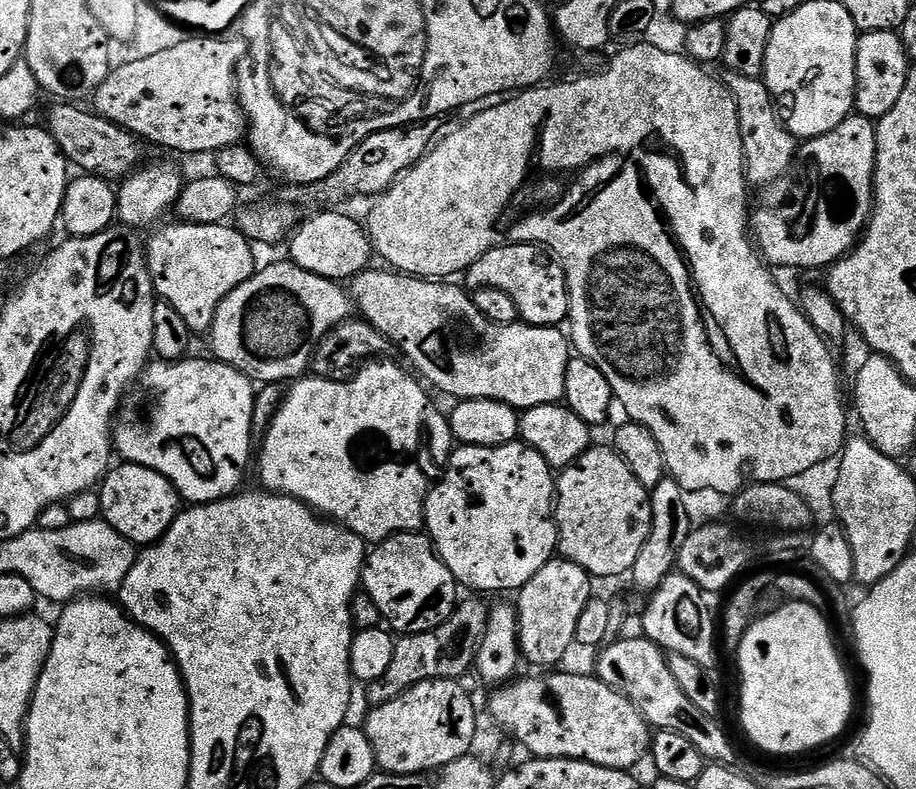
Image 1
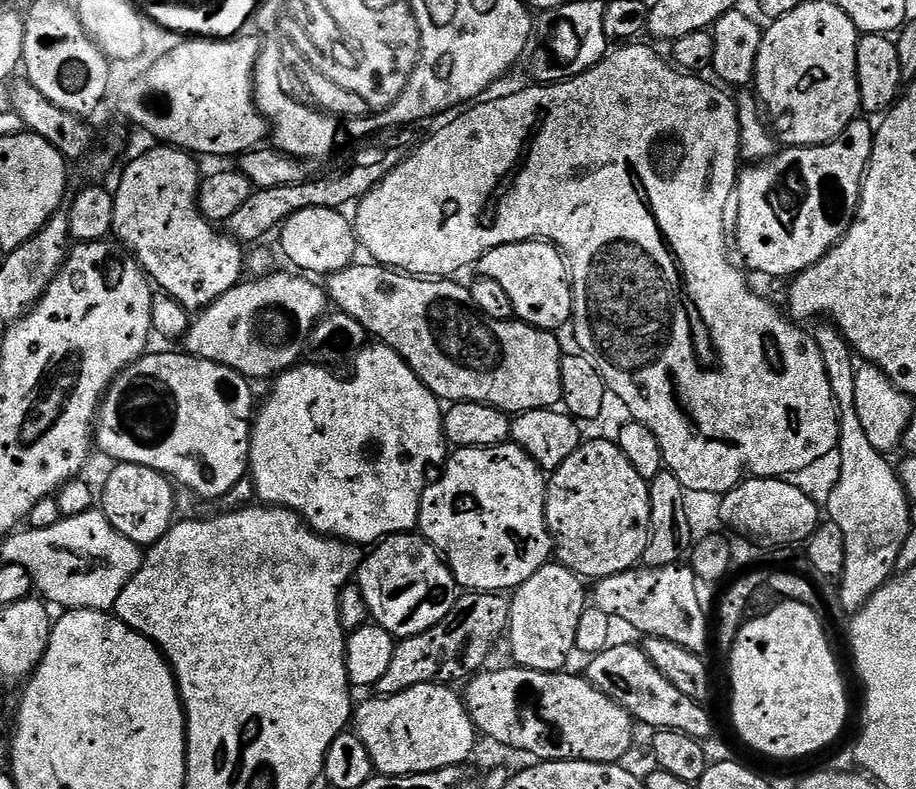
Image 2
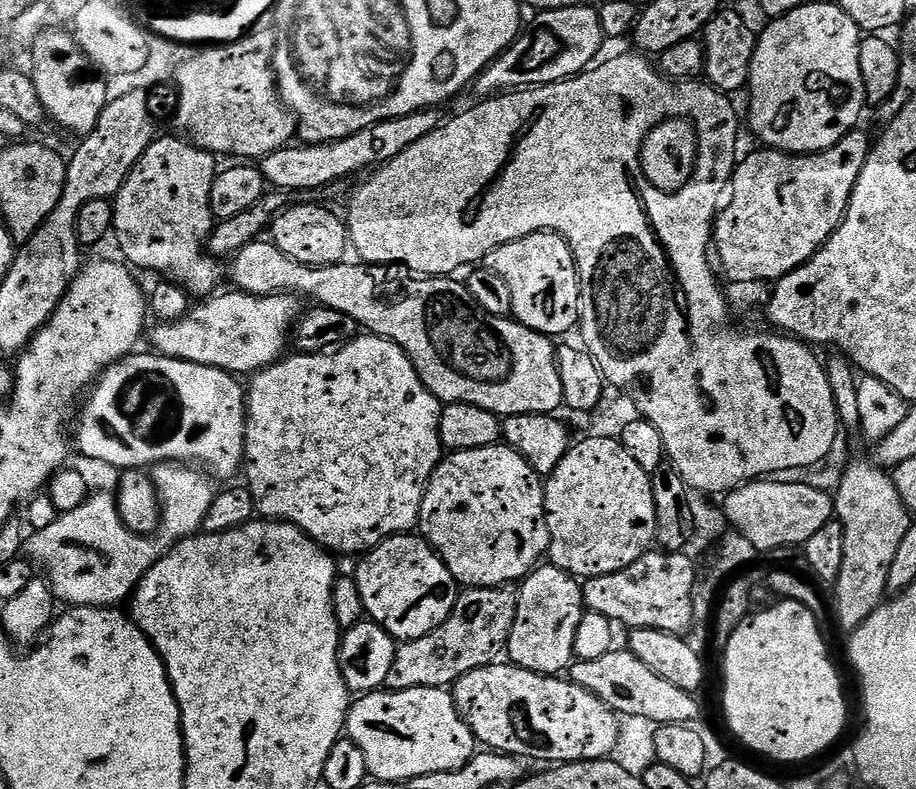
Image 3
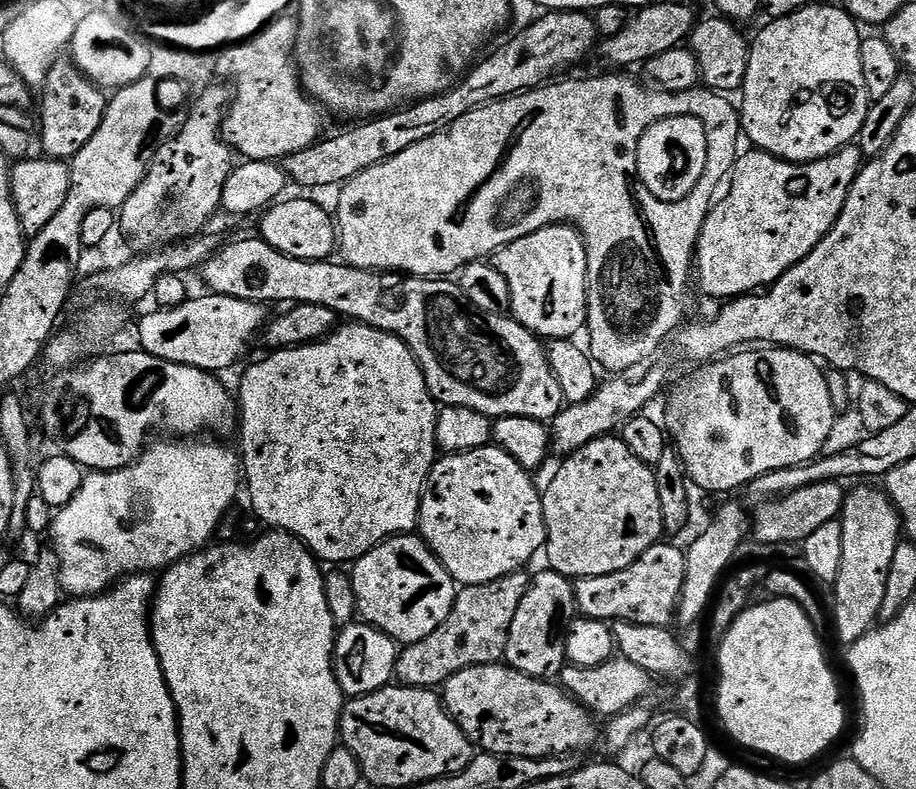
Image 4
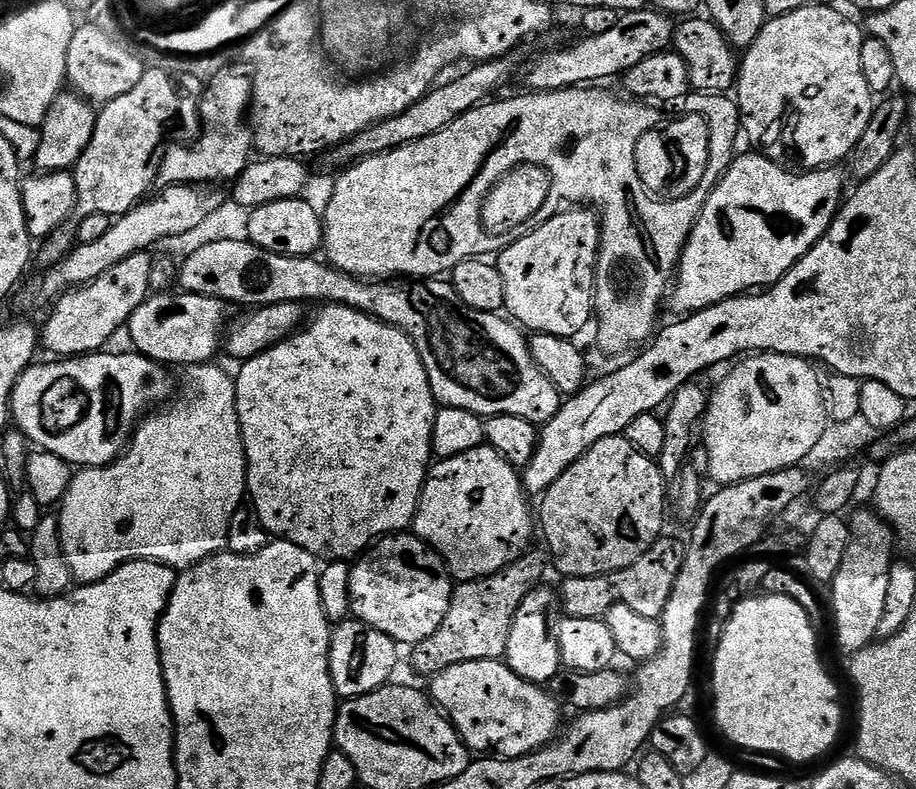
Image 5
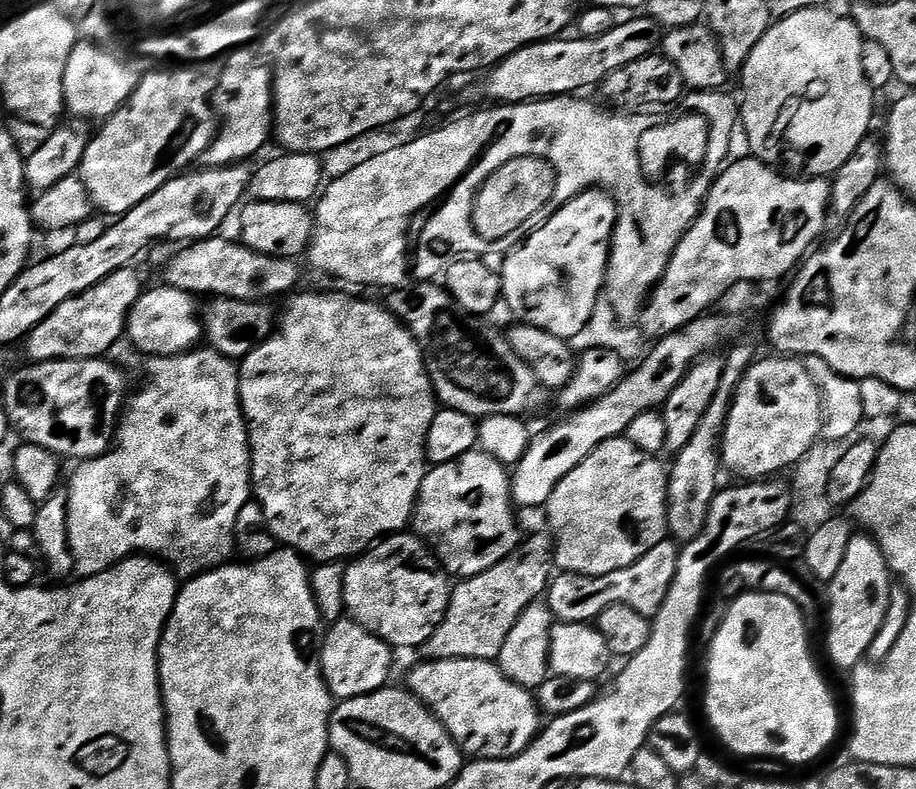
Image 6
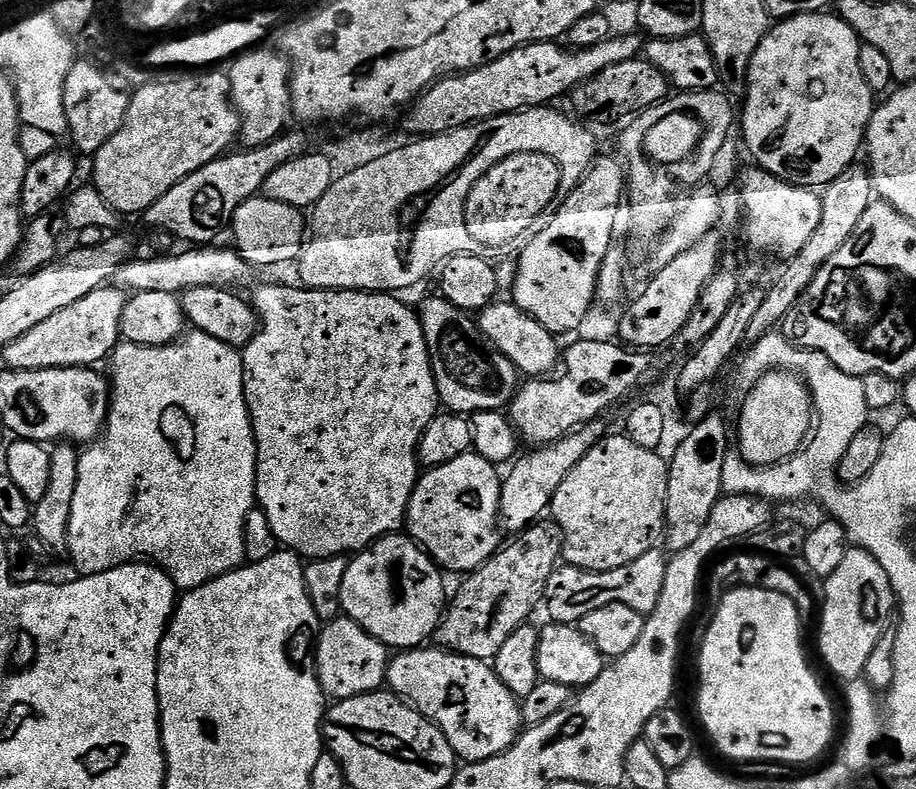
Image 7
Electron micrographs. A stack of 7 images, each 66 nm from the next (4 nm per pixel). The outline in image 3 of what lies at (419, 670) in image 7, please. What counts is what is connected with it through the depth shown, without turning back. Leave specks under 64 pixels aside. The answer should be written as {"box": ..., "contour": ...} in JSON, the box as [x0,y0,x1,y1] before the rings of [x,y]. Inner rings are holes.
{"box":[454,662,621,766],"contour":[[[493,662],[466,674],[454,685],[454,699],[456,709],[477,741],[485,749],[503,752],[506,756],[519,756],[529,761],[549,760],[547,763],[552,766],[579,764],[582,760],[611,757],[618,742],[621,717],[606,706],[606,702],[590,694],[590,690],[578,686],[570,678],[534,674],[511,662]]]}

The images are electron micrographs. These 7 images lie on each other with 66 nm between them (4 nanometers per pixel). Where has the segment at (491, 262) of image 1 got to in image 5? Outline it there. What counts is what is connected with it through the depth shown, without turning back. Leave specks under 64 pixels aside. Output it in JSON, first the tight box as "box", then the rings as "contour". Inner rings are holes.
{"box":[498,206,602,338],"contour":[[[572,206],[569,208],[572,208],[569,212],[560,212],[557,216],[550,217],[541,228],[533,227],[531,230],[525,231],[517,240],[511,241],[498,256],[502,282],[506,286],[504,308],[507,315],[521,329],[532,334],[576,338],[579,337],[579,332],[588,323],[589,327],[594,320],[596,263],[600,257],[602,220],[595,211],[589,210],[587,207]]]}

